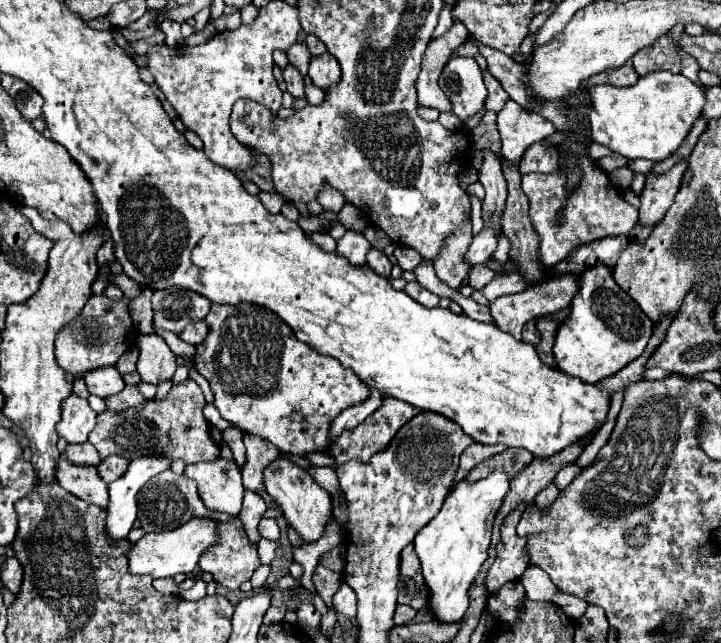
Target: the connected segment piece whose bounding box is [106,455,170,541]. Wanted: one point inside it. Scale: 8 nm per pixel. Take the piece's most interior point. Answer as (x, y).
(122, 509)

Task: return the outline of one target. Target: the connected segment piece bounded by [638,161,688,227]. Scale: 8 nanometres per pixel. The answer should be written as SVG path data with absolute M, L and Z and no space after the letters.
M680 161L668 173L660 175L660 179L652 179L652 175L646 175L644 195L640 195L638 225L654 227L666 215L668 207L674 203L674 195L680 187L686 167L688 167L688 161Z

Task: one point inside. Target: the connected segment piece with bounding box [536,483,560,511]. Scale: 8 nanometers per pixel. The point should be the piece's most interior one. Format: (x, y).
(548, 496)

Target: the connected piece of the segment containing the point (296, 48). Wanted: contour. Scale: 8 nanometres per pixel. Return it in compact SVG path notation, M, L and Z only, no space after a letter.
M300 41L292 43L292 47L288 47L286 55L288 55L288 61L290 61L302 75L308 73L310 53L308 53L308 49L306 49L306 43L300 43Z

